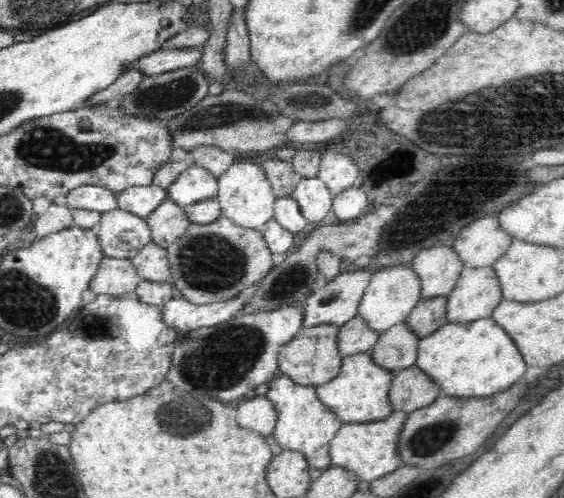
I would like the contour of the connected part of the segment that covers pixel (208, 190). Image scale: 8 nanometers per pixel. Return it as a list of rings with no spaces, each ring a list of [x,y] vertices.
[[[188,167],[166,190],[168,199],[185,209],[188,205],[215,197],[218,181],[202,167]]]

